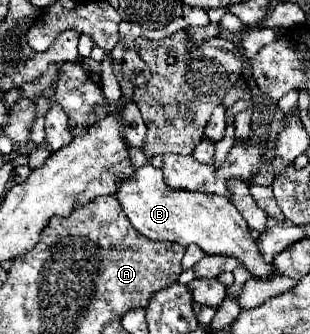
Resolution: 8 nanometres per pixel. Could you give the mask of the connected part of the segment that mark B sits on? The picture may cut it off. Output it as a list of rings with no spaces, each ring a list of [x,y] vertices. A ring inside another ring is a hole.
[[[151,165],[139,167],[133,177],[125,179],[117,189],[117,199],[131,221],[131,225],[145,237],[155,241],[171,241],[183,247],[195,243],[205,255],[227,255],[237,261],[255,277],[269,279],[275,271],[273,263],[265,263],[257,241],[251,237],[245,219],[235,211],[233,203],[225,197],[205,195],[205,193],[189,193],[189,191],[169,191],[165,187],[161,171]]]

